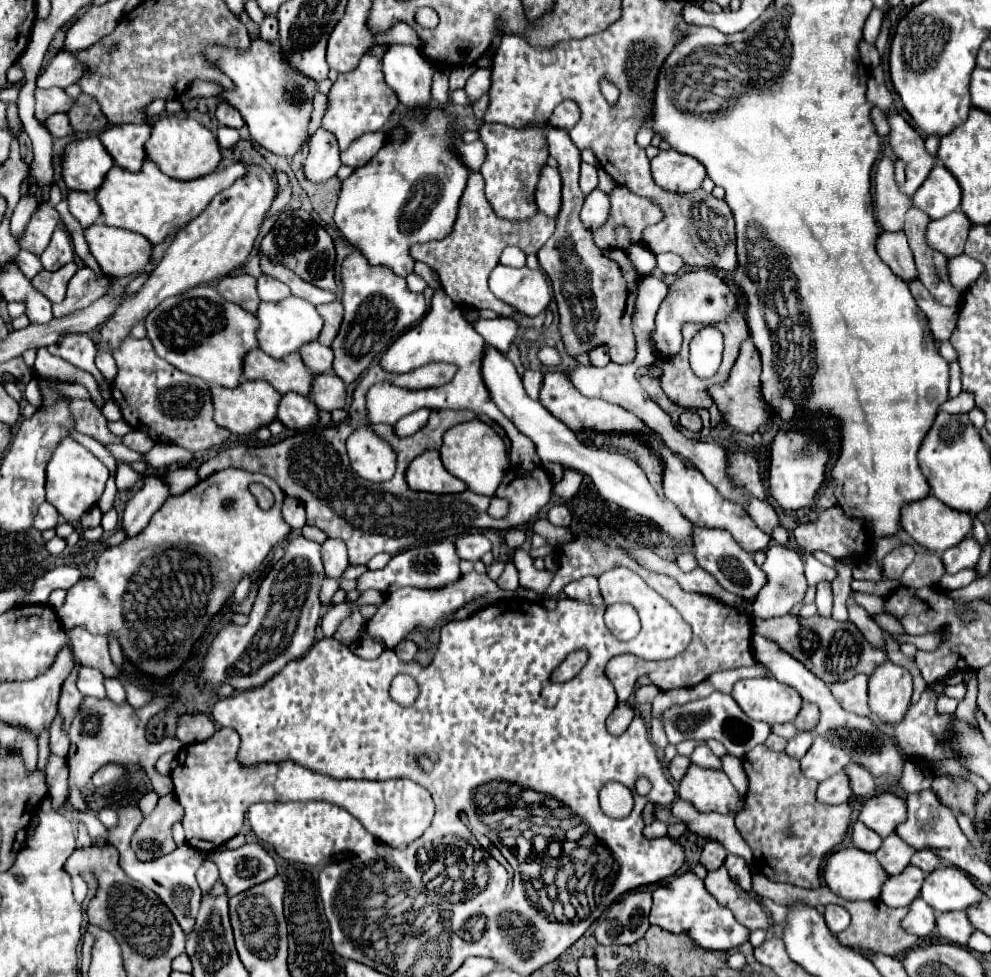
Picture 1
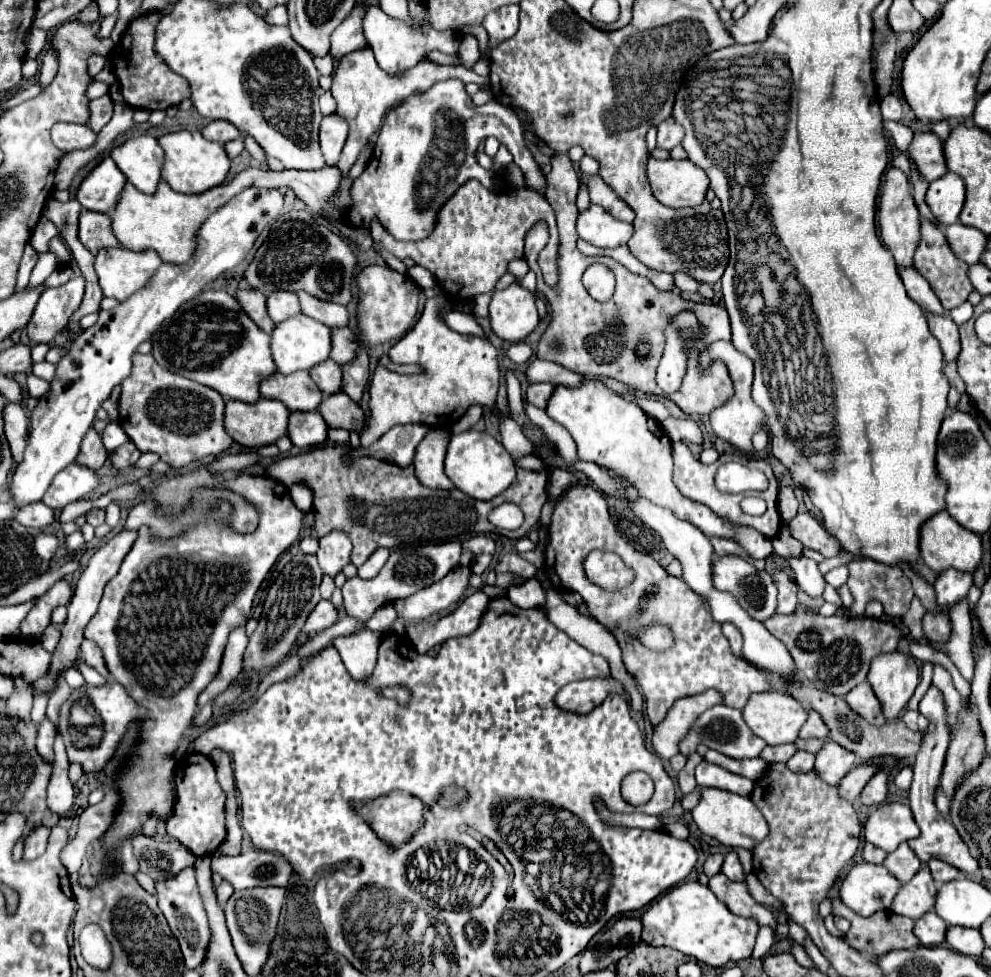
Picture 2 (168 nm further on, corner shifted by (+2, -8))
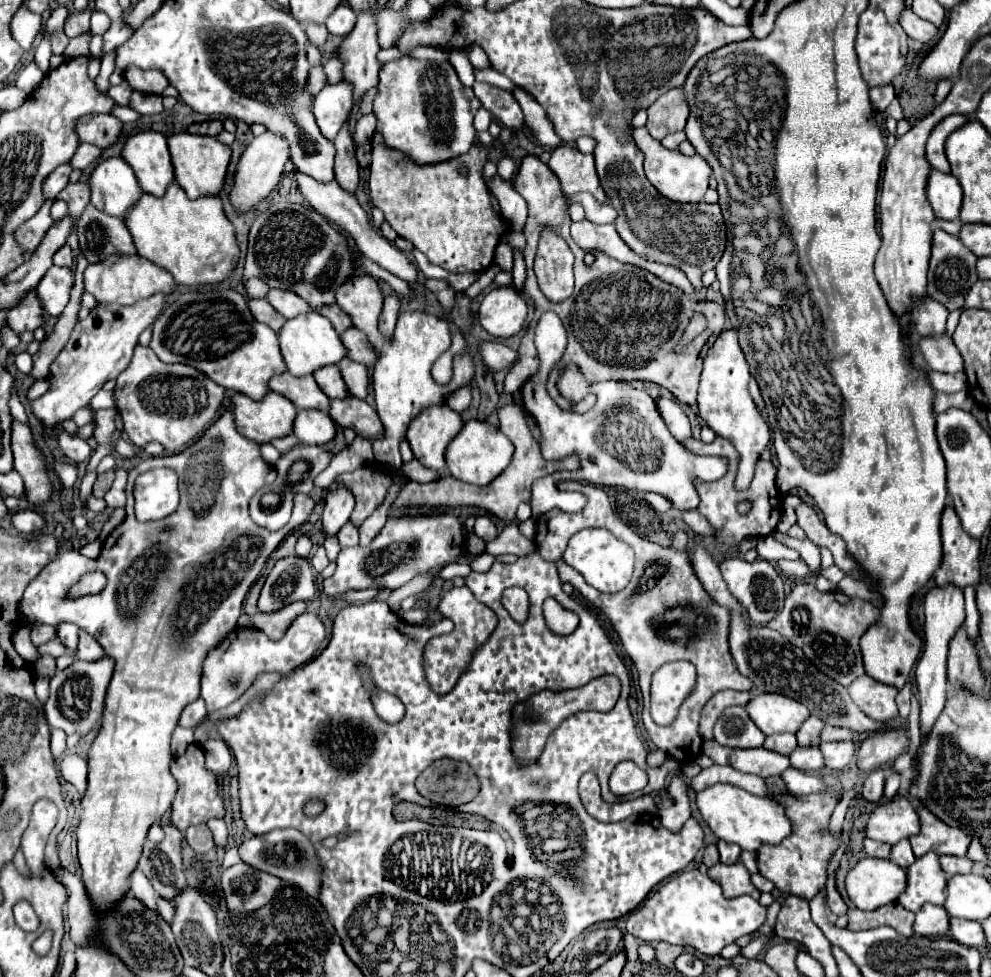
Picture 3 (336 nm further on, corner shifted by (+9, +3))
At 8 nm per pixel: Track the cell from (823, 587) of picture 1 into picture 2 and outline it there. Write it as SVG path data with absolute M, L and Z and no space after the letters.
M802 558L802 560L790 560L790 568L794 572L794 578L798 586L812 598L820 598L824 594L826 580L818 570L818 564L814 560Z

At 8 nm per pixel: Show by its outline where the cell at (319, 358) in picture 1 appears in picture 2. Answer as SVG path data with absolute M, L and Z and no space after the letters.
M326 360L326 364L318 364L318 368L310 368L310 376L324 394L334 394L340 390L342 372L334 360Z

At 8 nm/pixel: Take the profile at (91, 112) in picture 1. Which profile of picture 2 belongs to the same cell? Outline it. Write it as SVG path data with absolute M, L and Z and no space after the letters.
M110 96L90 100L90 120L86 122L86 126L94 128L94 132L100 132L110 122L112 110L114 110L114 104Z

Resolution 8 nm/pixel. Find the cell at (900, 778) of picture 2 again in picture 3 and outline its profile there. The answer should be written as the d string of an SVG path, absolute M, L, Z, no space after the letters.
M891 773L891 775L887 775L887 781L885 781L885 795L883 795L883 799L885 801L889 801L889 799L893 799L895 797L895 793L899 791L899 775L897 773Z

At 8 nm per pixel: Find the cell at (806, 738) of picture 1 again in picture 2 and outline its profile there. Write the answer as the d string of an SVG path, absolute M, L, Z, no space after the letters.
M798 750L788 762L786 766L792 770L792 772L810 772L814 768L814 754L810 752L804 752L804 750Z

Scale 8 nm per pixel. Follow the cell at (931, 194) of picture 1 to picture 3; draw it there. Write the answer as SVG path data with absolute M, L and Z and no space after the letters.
M933 171L927 185L927 197L937 219L945 219L945 221L959 219L963 191L953 175Z

